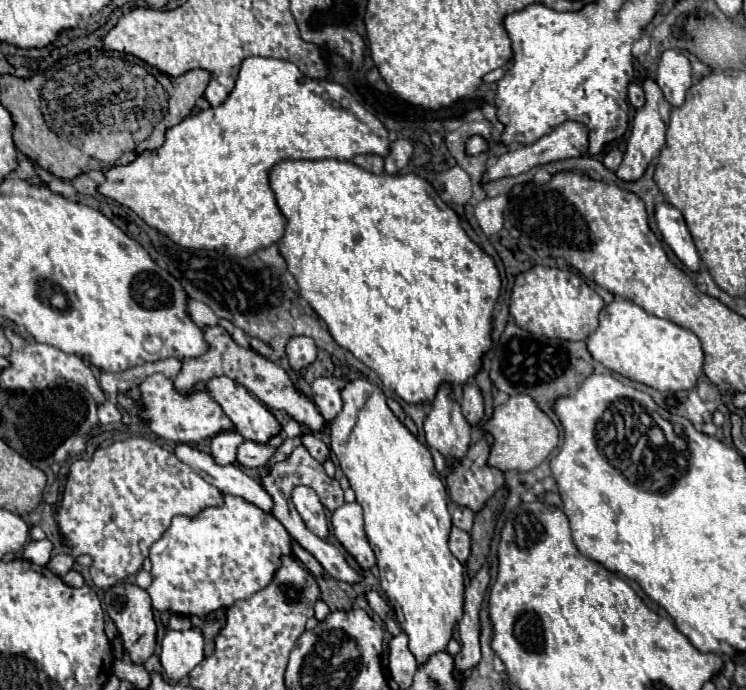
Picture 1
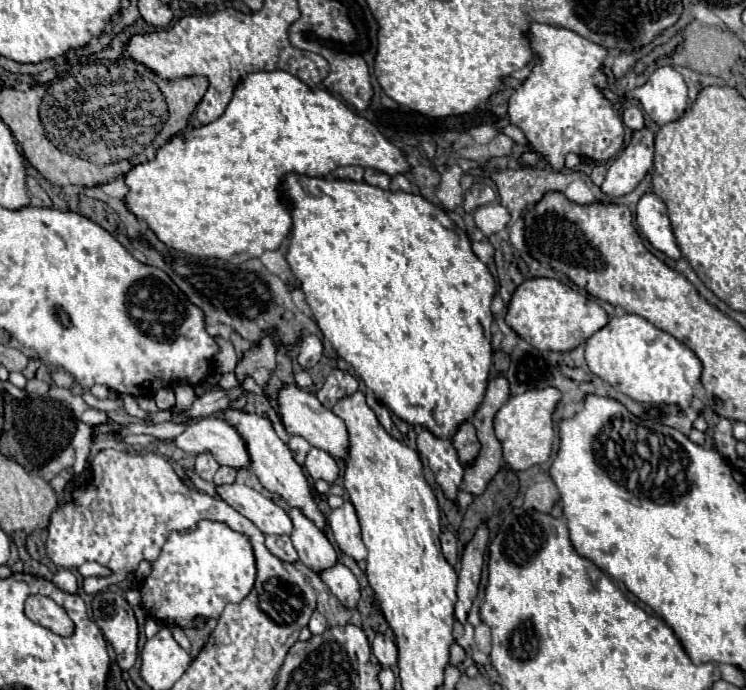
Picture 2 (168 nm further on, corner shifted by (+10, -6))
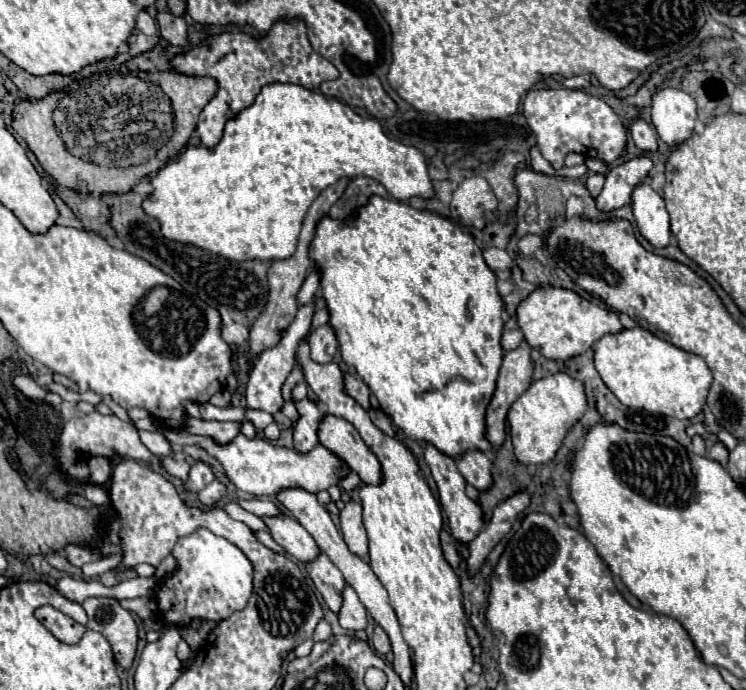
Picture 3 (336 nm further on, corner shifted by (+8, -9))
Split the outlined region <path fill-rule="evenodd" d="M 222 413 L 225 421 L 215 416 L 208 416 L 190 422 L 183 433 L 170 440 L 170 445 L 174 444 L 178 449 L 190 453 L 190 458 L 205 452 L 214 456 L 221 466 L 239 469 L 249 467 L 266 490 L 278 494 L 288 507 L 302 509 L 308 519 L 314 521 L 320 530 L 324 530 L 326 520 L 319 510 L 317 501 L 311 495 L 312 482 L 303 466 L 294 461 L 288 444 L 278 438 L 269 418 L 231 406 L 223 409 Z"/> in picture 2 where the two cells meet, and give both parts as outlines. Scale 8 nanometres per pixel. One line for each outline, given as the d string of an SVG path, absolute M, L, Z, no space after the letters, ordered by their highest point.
M228 406L223 409L224 419L228 425L234 427L234 430L242 437L246 450L250 456L249 468L253 475L260 480L263 487L271 493L278 494L288 507L299 507L308 519L314 521L320 530L324 530L326 520L319 510L319 505L313 495L311 495L312 482L307 476L303 466L298 465L292 456L288 444L282 442L276 435L272 422L266 416L256 415L244 409Z
M215 416L190 422L186 430L170 440L178 449L194 458L199 453L210 453L221 466L247 468L250 456L242 437L234 427Z

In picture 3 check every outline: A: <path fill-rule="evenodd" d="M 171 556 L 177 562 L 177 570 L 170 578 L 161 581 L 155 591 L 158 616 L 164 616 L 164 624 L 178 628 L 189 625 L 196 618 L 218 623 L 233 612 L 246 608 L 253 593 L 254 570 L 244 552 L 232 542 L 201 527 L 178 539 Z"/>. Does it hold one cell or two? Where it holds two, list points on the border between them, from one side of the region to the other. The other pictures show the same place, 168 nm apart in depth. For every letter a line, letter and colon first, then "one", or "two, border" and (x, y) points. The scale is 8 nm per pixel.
A: one

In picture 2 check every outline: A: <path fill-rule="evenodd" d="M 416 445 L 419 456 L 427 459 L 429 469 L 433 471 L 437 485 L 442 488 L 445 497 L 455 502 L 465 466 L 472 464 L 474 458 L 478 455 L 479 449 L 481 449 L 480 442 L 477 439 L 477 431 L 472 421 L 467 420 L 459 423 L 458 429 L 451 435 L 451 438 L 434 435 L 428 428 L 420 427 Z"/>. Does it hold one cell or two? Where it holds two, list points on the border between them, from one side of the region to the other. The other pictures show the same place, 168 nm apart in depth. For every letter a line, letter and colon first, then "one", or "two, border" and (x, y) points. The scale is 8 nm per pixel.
A: two, border (451, 438), (451, 443), (459, 460), (465, 465)

